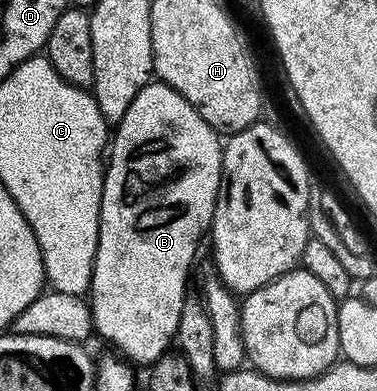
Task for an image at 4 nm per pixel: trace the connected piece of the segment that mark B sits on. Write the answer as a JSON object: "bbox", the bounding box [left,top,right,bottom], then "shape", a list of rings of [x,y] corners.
{"bbox":[87,82,223,366],"shape":[[[150,82],[135,94],[135,102],[127,106],[127,114],[115,125],[115,131],[111,136],[111,147],[107,152],[107,167],[105,169],[105,181],[103,182],[103,194],[101,195],[101,221],[99,222],[99,238],[97,239],[97,253],[93,259],[93,273],[87,299],[89,309],[93,311],[93,327],[96,335],[102,336],[109,344],[114,344],[116,351],[126,361],[134,365],[145,364],[151,366],[160,356],[170,351],[171,345],[177,339],[179,330],[179,314],[183,314],[183,302],[187,295],[185,287],[189,284],[189,267],[197,256],[197,247],[201,239],[206,239],[207,233],[213,227],[213,215],[217,205],[217,192],[221,189],[221,154],[223,140],[217,129],[212,128],[195,110],[187,98],[183,98],[169,84]]]}

